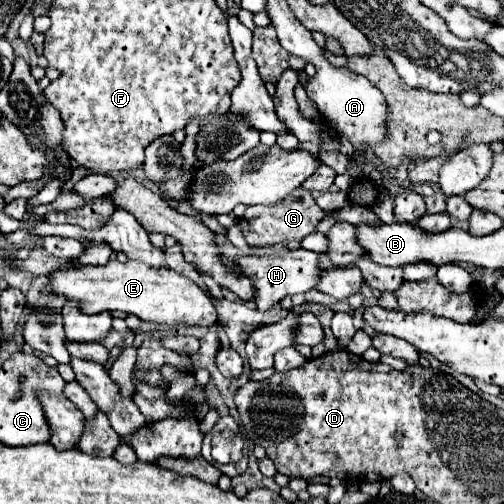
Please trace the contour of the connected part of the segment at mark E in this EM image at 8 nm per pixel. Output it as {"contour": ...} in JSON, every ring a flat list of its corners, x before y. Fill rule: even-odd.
{"contour":[[108,260,104,266,62,266,54,272,50,272,50,288,56,294,64,294,68,300,76,300,82,306,82,312,86,314,98,314,98,312,126,312,134,314,140,320,164,324,164,326,176,326,176,324,188,324,188,326,212,326,216,324,216,308,206,292,198,284,194,284,190,278,170,270,170,268,152,268,142,262,128,260,126,264,118,260]]}

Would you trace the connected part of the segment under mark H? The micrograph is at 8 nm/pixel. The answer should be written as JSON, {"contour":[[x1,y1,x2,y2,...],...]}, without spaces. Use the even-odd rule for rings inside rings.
{"contour":[[214,232,214,244,218,244,218,254,222,256,222,260,226,260,226,264,230,264,230,268,238,268,242,276,250,276,250,280,254,280,254,300,260,310,268,310,272,304,280,302,288,294,308,292,318,282,320,276,318,252,298,248,294,252,284,252,284,254,264,254,264,252,244,254,236,246,232,246,226,234,218,232]]}

